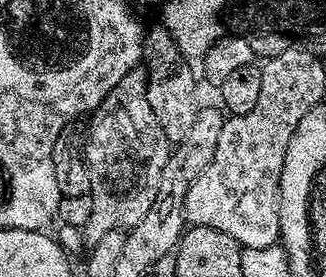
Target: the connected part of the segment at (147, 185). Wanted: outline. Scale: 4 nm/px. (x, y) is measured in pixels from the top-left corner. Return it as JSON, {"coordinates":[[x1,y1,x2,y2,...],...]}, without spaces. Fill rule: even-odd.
{"coordinates":[[143,68,132,69,121,81,102,99,98,108,92,110,90,120,86,125,86,140,84,142,84,161,90,171,90,183,94,211,90,215,90,223,83,227,85,237,95,243,102,235,110,235,115,229,124,231,137,225,150,211,150,203,154,203,154,195,158,195,158,183,162,180,162,170,166,167,166,159,170,152,170,142,166,131,156,118,156,112,146,99,148,79]]}

